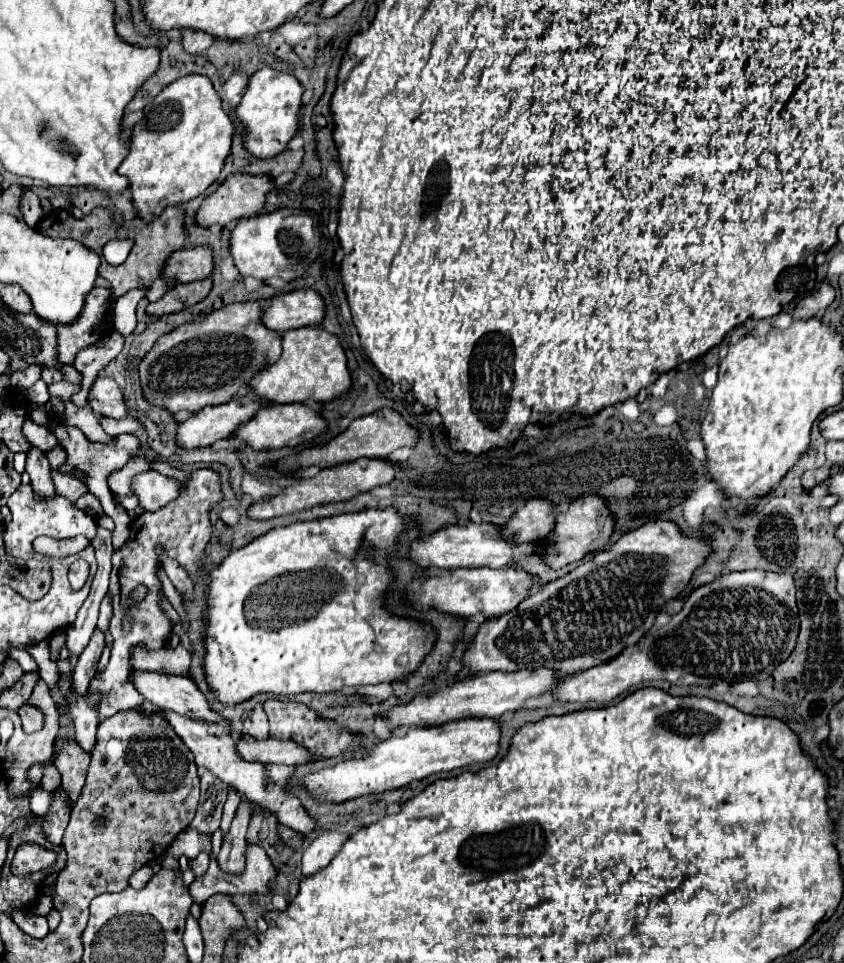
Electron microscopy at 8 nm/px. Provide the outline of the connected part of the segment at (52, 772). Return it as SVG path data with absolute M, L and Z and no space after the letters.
M46 767L42 781L40 781L40 787L48 789L48 791L60 787L60 771L56 771L56 767Z

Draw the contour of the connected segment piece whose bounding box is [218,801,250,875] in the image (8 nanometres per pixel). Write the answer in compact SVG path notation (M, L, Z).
M242 801L236 817L232 821L230 831L224 837L222 849L218 853L220 869L230 871L230 875L238 875L240 871L244 871L244 849L248 847L248 843L246 843L248 821L250 821L250 805L246 801Z

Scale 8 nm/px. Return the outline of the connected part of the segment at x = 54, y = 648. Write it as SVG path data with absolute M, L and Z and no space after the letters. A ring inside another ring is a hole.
M57 634L50 638L49 644L51 648L51 659L54 662L59 660L59 651L66 643L66 634Z

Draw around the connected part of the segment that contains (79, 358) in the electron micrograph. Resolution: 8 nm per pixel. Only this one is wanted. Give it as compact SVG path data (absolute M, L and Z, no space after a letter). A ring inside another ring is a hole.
M114 331L102 337L92 347L84 347L82 351L76 353L74 367L82 373L83 381L80 392L73 394L70 400L77 407L83 408L87 405L89 388L96 379L96 375L122 351L122 345L124 345L124 337Z

